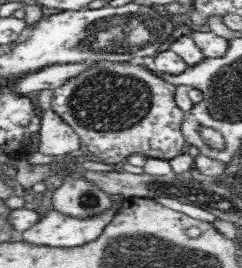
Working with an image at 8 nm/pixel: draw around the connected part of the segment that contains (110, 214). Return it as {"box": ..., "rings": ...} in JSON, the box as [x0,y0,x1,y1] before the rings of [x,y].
{"box":[24,204,117,247],"rings":[[[113,204],[102,213],[84,217],[64,215],[53,208],[24,231],[24,239],[30,243],[52,247],[84,245],[101,235],[116,213],[117,209]]]}

